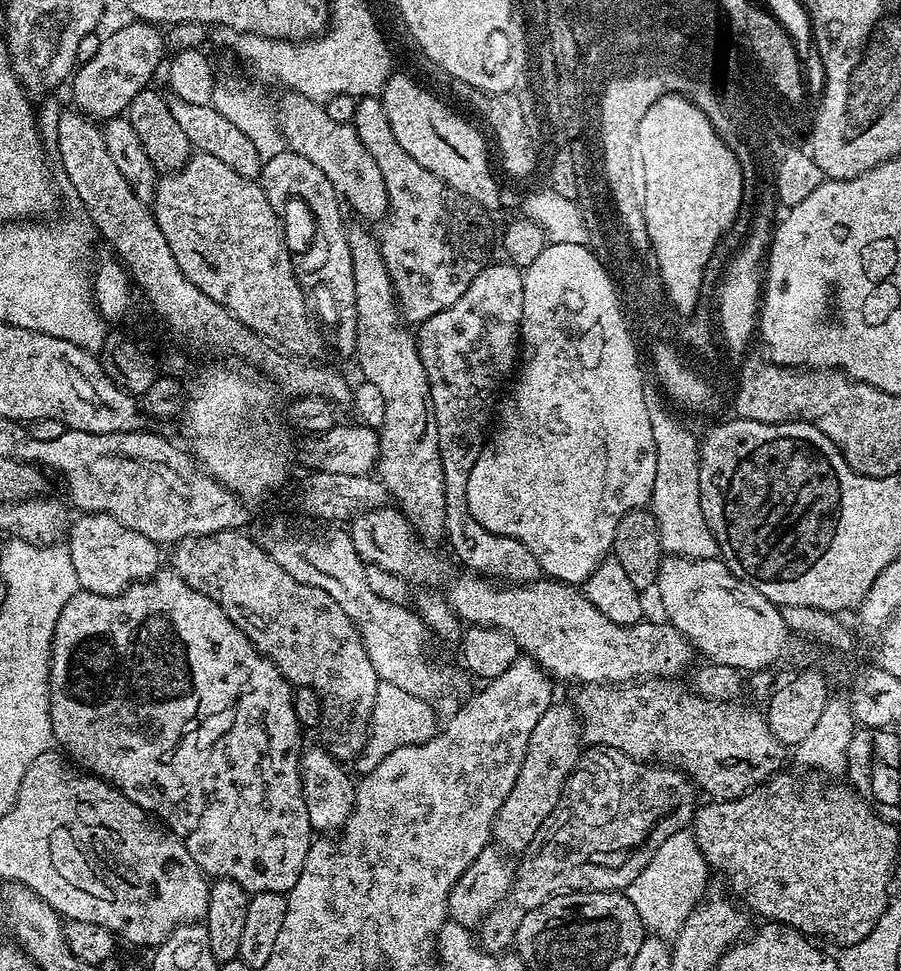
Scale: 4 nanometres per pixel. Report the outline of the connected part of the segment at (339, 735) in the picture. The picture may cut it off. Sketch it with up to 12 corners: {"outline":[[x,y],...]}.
{"outline":[[240,530],[187,536],[171,571],[296,688],[341,762],[381,684],[326,590]]}

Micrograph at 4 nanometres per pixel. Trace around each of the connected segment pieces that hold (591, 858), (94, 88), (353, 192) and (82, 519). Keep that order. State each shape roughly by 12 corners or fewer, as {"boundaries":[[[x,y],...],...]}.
{"boundaries":[[[585,747],[480,924],[563,892],[618,892],[693,823],[676,768]],[[131,22],[71,77],[103,122],[125,115],[165,63],[165,33]],[[289,91],[278,123],[361,221],[388,214],[386,178],[351,123]],[[110,514],[71,521],[85,592],[119,596],[161,571],[161,545]]]}

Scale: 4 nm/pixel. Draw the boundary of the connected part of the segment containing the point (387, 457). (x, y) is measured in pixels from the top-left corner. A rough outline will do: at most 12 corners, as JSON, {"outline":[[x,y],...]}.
{"outline":[[348,228],[378,479],[417,536],[448,522],[426,366],[375,235]]}

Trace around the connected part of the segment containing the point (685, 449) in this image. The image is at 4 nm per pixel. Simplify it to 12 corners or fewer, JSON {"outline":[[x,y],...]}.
{"outline":[[645,387],[661,549],[715,559],[700,501],[698,436]]}

